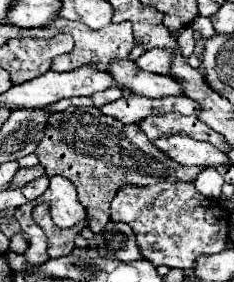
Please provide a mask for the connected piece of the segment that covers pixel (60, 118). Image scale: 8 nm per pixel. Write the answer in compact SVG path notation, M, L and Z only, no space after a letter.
M68 107L48 119L44 139L36 155L48 177L62 175L78 189L80 203L88 209L88 227L92 233L102 231L110 221L110 203L126 185L150 185L158 181L192 183L202 167L182 167L158 151L138 125L118 123L114 117L102 115L96 107Z

